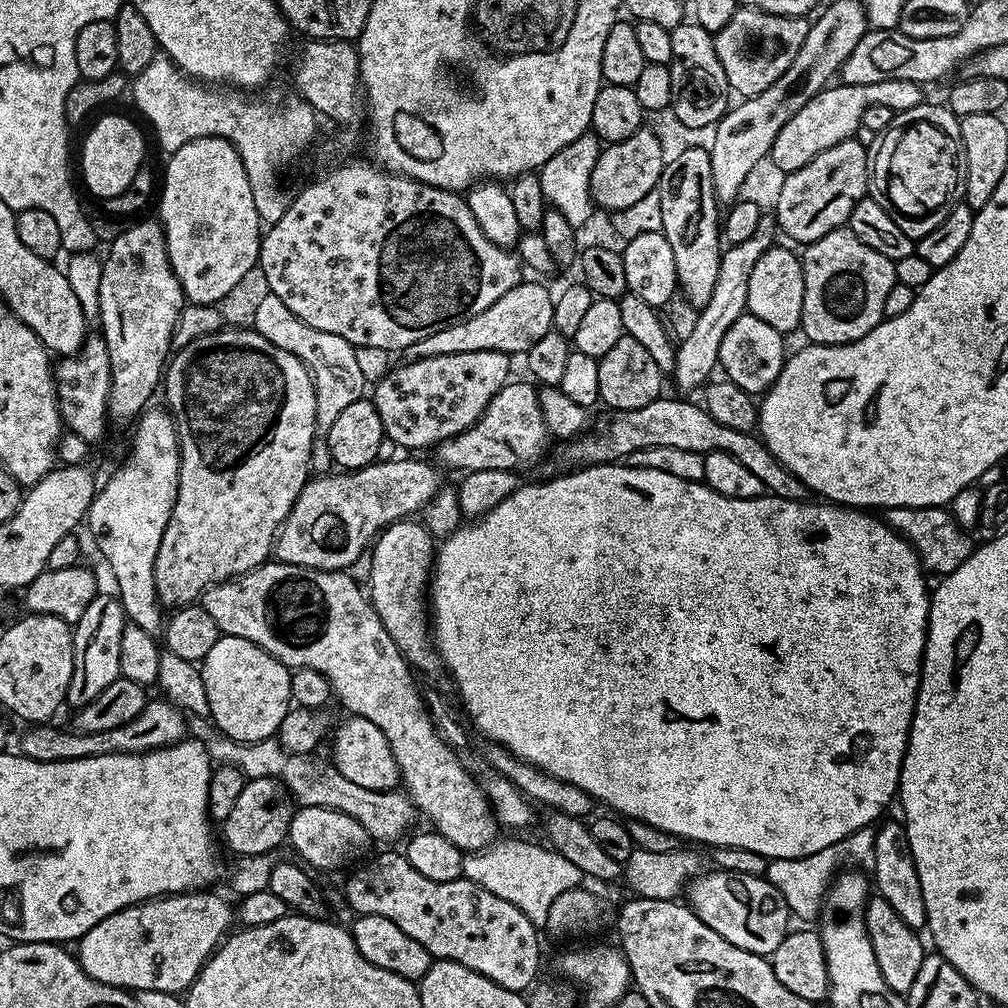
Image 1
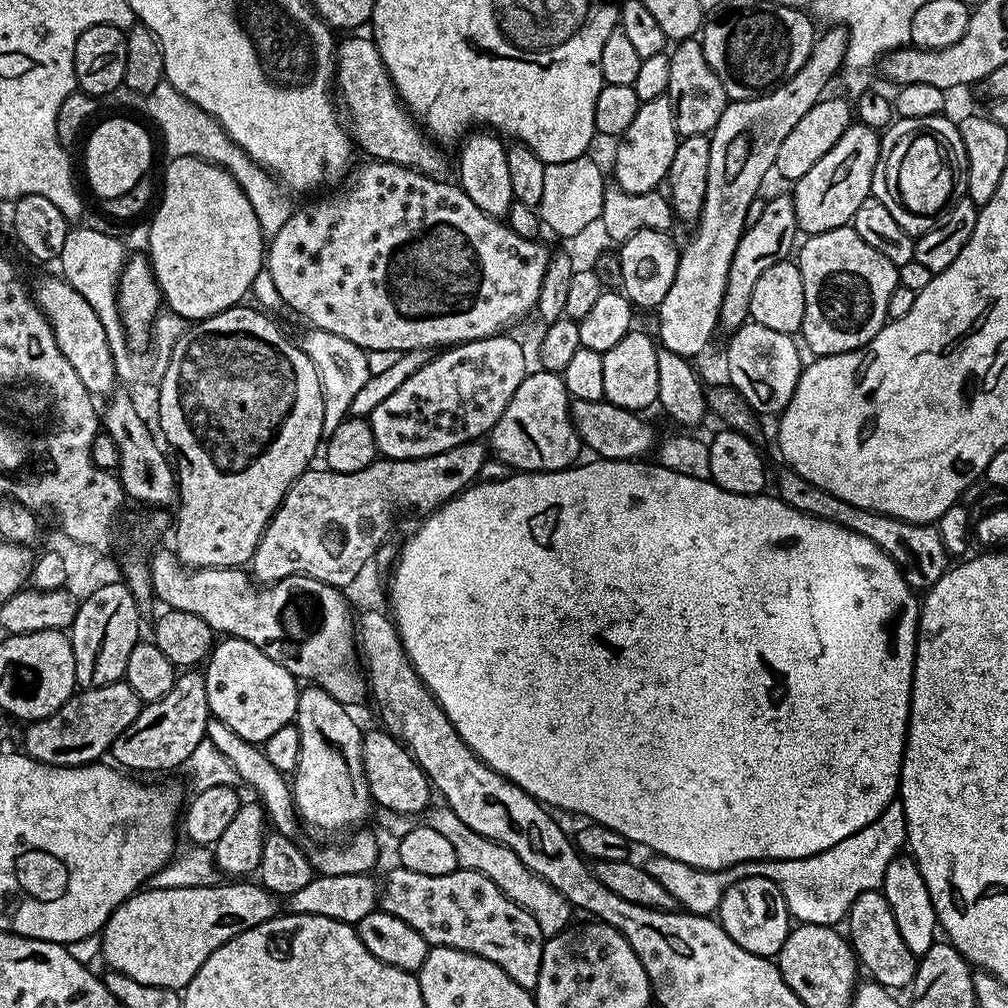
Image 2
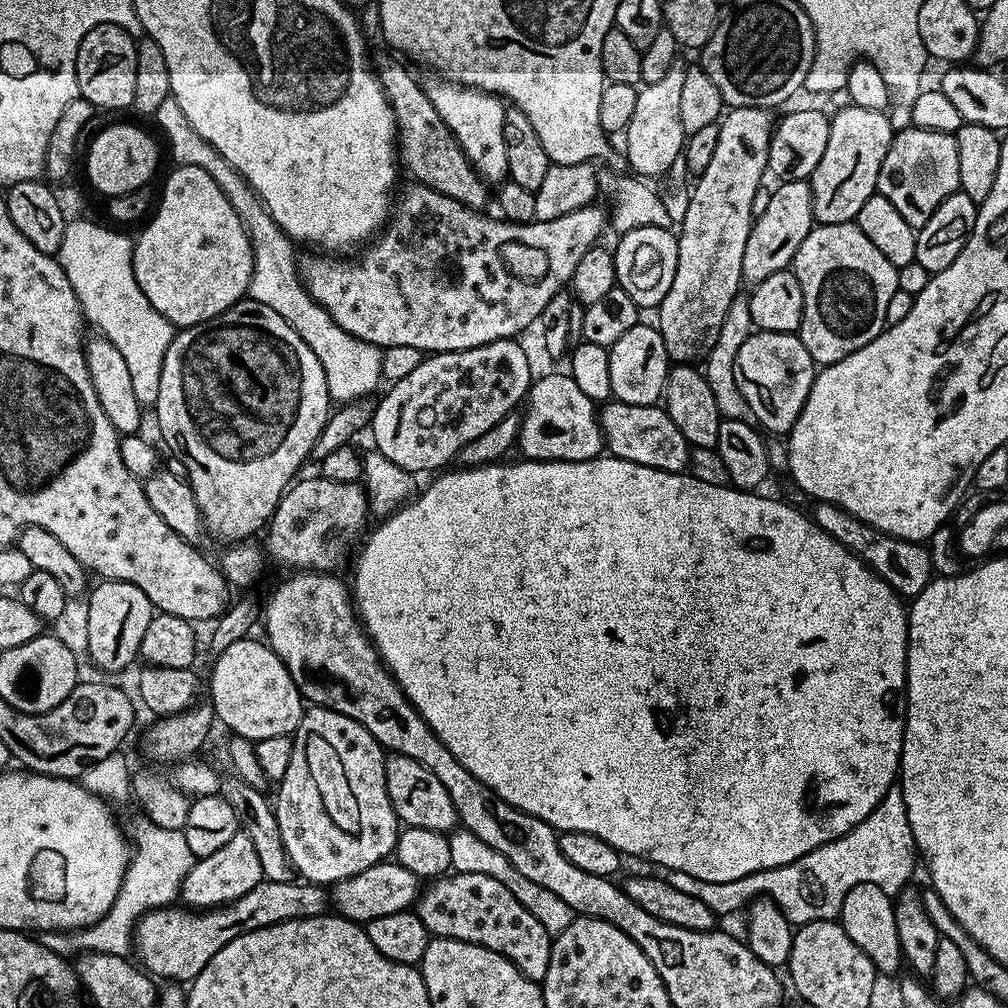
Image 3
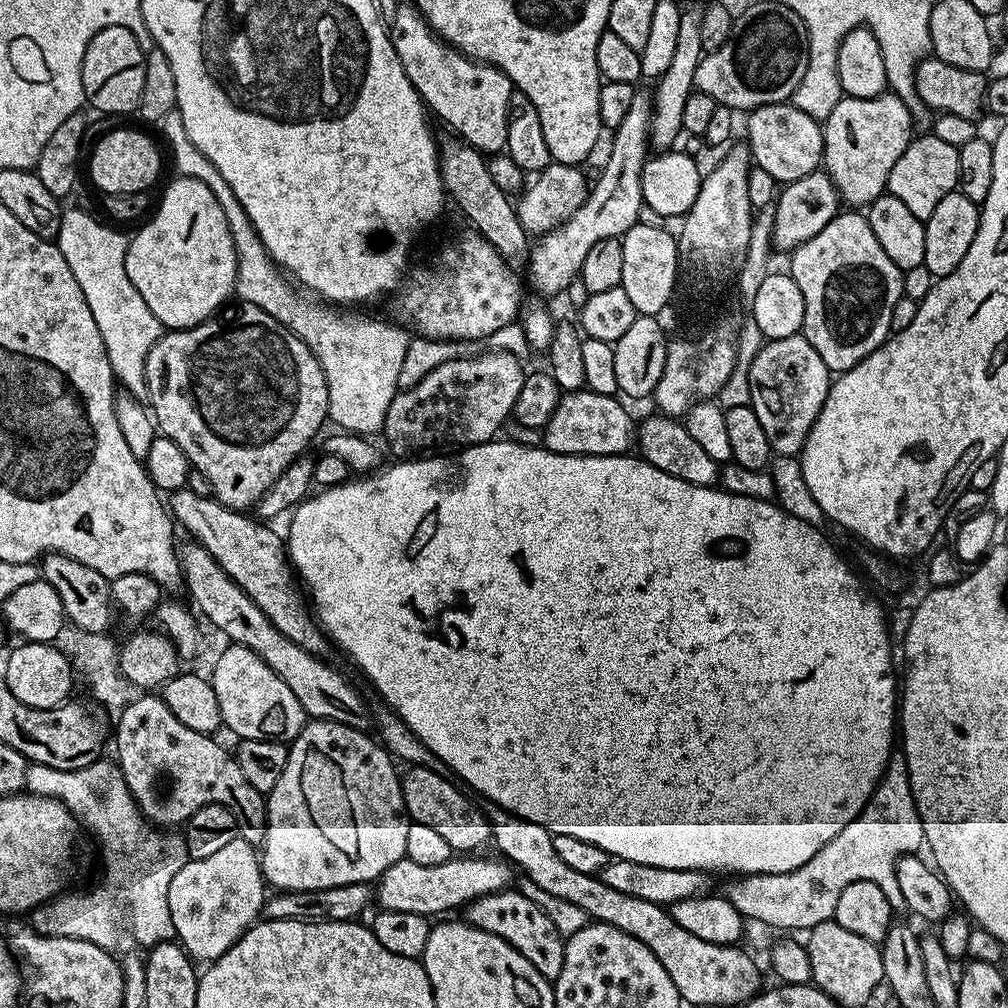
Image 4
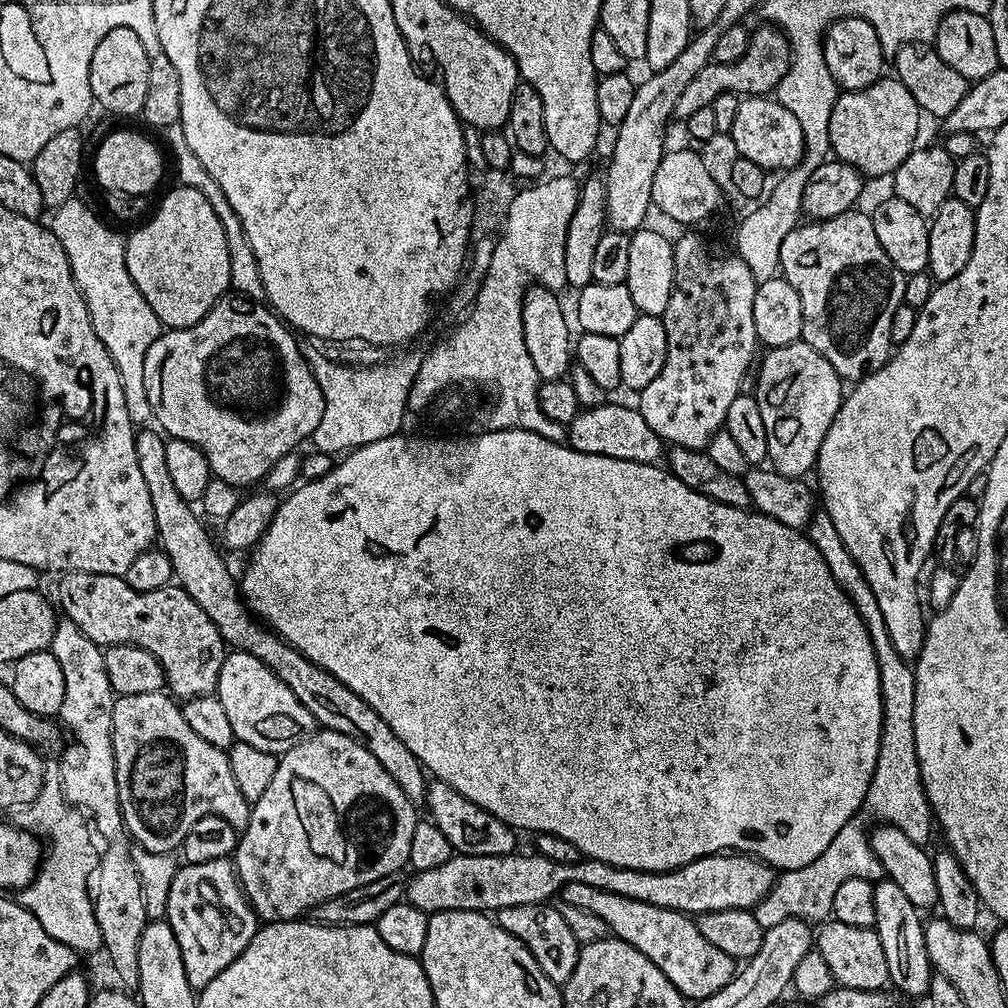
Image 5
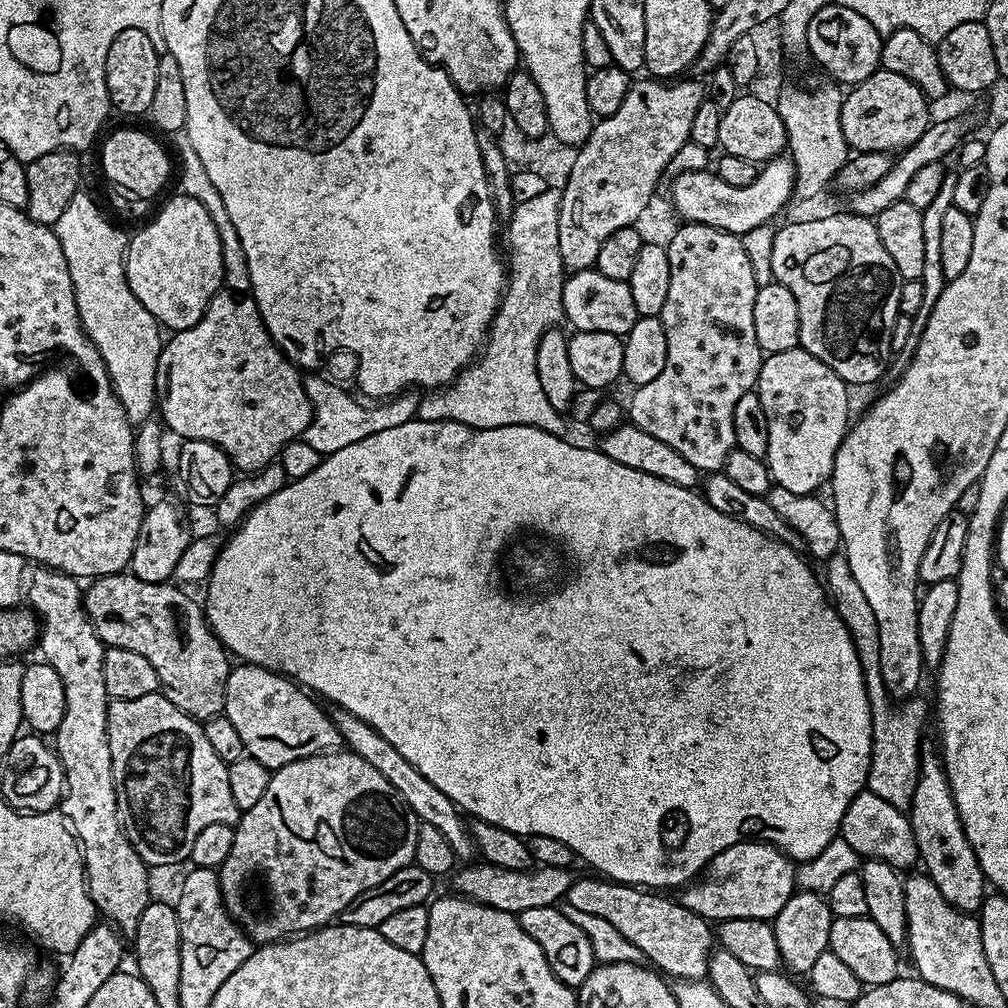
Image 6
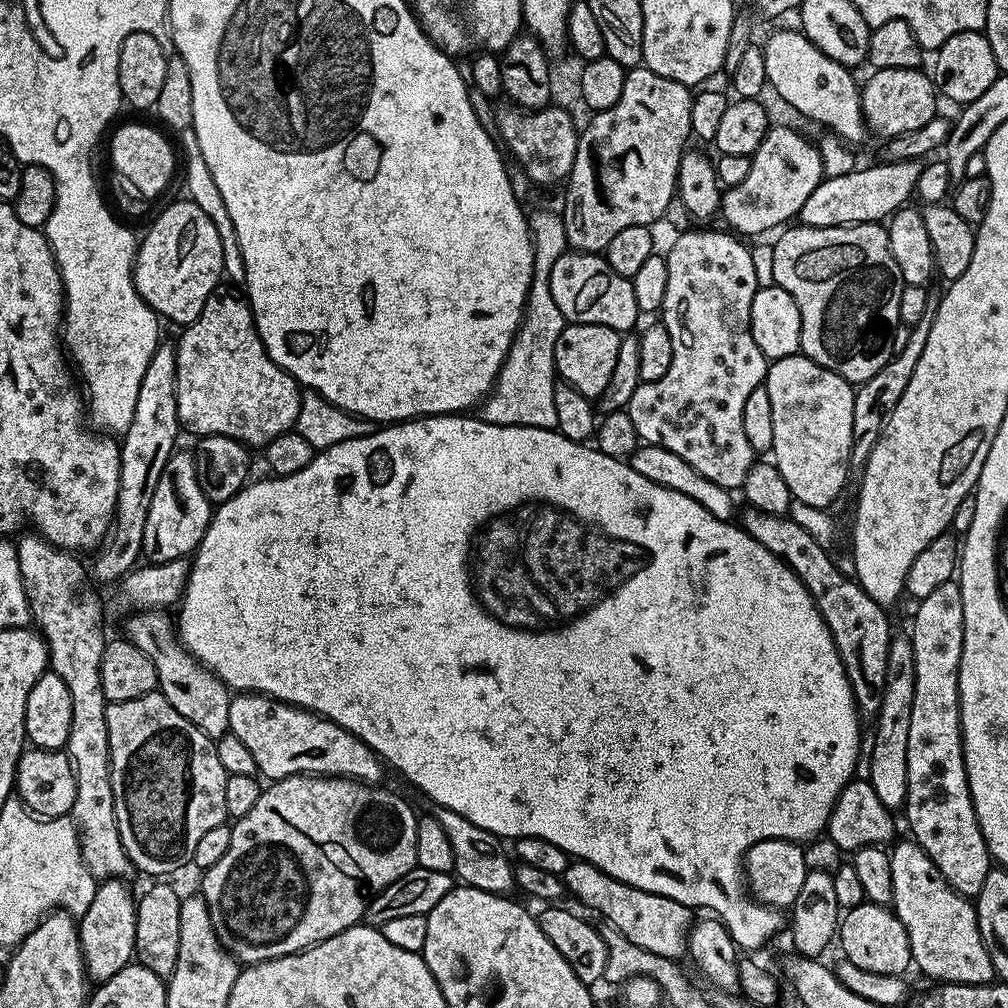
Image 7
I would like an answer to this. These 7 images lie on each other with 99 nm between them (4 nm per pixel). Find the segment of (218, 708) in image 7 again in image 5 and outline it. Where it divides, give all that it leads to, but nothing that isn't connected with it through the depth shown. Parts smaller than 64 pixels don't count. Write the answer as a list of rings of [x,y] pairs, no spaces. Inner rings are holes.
[[[65,572],[59,580],[55,596],[59,611],[86,638],[101,646],[137,644],[142,650],[150,650],[164,668],[167,691],[181,701],[215,693],[226,645],[206,610],[184,588],[170,583],[164,588],[139,592],[123,576],[89,572]]]

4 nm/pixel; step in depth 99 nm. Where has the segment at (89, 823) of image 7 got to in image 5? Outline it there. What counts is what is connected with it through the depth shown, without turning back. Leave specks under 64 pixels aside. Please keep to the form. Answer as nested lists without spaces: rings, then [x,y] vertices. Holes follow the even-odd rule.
[[[60,618],[56,621],[50,651],[54,658],[58,658],[58,666],[62,666],[64,693],[58,716],[67,735],[69,732],[73,740],[73,744],[60,756],[60,792],[69,805],[72,803],[86,815],[92,816],[97,834],[104,839],[105,848],[99,853],[94,873],[92,909],[98,922],[102,952],[108,955],[113,970],[125,984],[121,985],[125,989],[136,990],[140,986],[138,942],[150,917],[144,901],[142,872],[137,857],[136,860],[132,857],[133,845],[128,830],[124,827],[124,815],[118,798],[112,745],[112,711],[116,696],[110,686],[110,678],[106,675],[104,648],[86,638],[86,634],[82,634],[74,622]]]

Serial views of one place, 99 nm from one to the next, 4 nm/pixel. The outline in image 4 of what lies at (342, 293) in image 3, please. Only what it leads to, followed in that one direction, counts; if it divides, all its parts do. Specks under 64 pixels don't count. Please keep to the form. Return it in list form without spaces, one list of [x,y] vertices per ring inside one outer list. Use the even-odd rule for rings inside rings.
[[[638,94],[634,102],[630,102],[630,111],[626,118],[622,118],[622,126],[614,129],[616,136],[612,140],[612,153],[600,172],[600,177],[594,180],[589,194],[582,202],[582,206],[571,216],[565,224],[553,228],[551,232],[543,233],[540,240],[535,241],[530,252],[530,266],[532,264],[532,284],[544,296],[552,296],[555,292],[567,293],[573,280],[577,279],[582,270],[582,262],[586,262],[586,253],[602,238],[623,237],[640,219],[640,209],[645,206],[642,194],[642,170],[645,161],[650,156],[650,125],[652,122],[652,101],[644,94]],[[479,234],[471,235],[457,244],[446,245],[437,254],[433,268],[409,275],[395,289],[391,297],[395,319],[416,336],[453,342],[487,341],[521,315],[520,280],[516,272],[490,241]]]

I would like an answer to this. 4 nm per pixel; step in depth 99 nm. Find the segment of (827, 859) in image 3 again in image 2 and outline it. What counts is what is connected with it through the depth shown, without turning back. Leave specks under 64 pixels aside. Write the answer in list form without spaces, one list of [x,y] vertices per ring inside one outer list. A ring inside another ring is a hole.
[[[897,798],[891,800],[886,806],[886,810],[882,810],[882,814],[878,814],[878,818],[874,818],[874,822],[862,826],[862,830],[858,830],[858,834],[850,834],[850,838],[842,838],[842,842],[838,842],[838,846],[830,846],[830,850],[822,850],[818,854],[801,860],[758,860],[747,864],[736,864],[733,868],[723,868],[717,872],[707,872],[701,868],[686,866],[686,862],[678,862],[674,858],[652,854],[647,857],[649,860],[646,861],[646,867],[650,878],[655,878],[676,900],[677,905],[683,911],[692,913],[693,916],[712,916],[720,907],[722,894],[726,894],[726,890],[733,882],[747,876],[761,876],[774,882],[774,886],[778,886],[778,890],[782,890],[782,898],[786,898],[788,915],[793,921],[801,924],[836,926],[839,925],[839,920],[841,923],[847,917],[848,908],[854,902],[854,898],[858,898],[858,894],[875,892],[879,889],[882,878],[886,874],[886,866],[890,866],[890,862],[895,856],[901,855],[907,838],[906,814],[902,802]]]

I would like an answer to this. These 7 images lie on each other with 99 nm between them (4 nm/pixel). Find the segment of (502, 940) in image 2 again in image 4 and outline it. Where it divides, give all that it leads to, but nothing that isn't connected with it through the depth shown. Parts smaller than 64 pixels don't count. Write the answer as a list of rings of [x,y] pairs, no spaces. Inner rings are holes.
[[[518,890],[486,894],[467,905],[467,912],[467,923],[473,924],[478,930],[486,930],[486,934],[494,934],[510,942],[510,946],[514,946],[514,950],[518,950],[522,958],[534,965],[538,974],[547,980],[554,982],[558,974],[562,974],[565,936],[558,934],[554,922],[550,922],[550,918],[546,918],[546,914],[542,914],[542,910],[538,910],[538,906],[534,906],[534,902],[530,902],[530,898]]]

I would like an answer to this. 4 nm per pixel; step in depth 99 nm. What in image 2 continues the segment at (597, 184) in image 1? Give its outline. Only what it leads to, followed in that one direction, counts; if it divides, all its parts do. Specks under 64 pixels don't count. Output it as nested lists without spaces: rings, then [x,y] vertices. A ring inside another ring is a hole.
[[[667,95],[643,101],[638,114],[634,114],[634,122],[619,137],[616,161],[612,164],[614,183],[632,195],[657,191],[667,181],[677,143],[676,112]]]

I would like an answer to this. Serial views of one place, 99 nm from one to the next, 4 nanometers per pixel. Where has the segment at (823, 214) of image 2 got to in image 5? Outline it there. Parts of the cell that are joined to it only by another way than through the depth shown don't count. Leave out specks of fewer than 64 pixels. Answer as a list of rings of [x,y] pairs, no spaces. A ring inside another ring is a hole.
[[[881,78],[857,92],[841,91],[830,114],[831,155],[857,168],[865,178],[887,177],[917,147],[920,119],[922,113],[914,94],[895,78]]]

